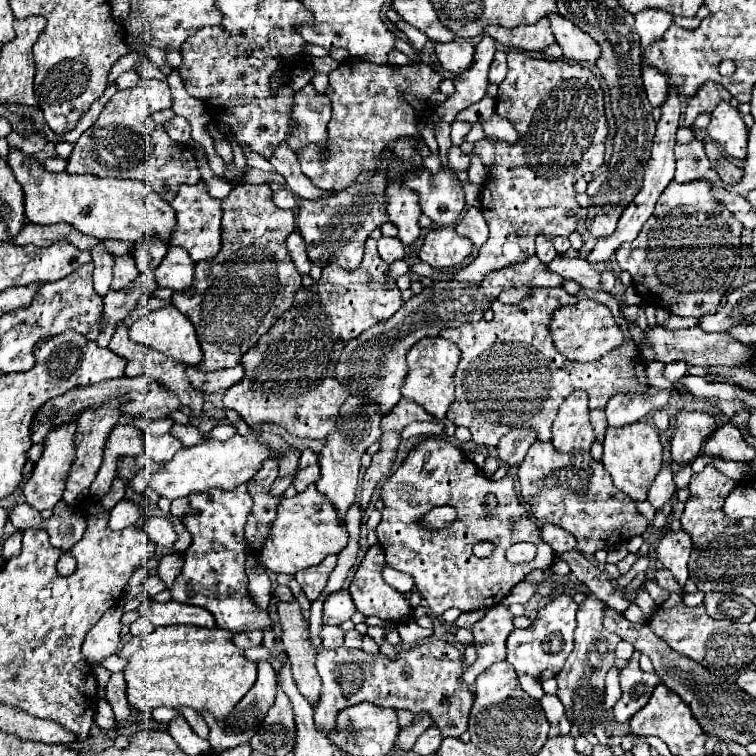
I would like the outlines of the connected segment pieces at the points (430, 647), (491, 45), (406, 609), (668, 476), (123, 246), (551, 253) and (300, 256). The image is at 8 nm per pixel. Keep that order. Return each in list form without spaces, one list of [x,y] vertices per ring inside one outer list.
[[[439,639],[399,653],[397,661],[389,661],[381,653],[373,657],[361,649],[341,647],[327,651],[321,647],[317,655],[317,671],[323,681],[323,695],[315,709],[315,725],[327,735],[329,731],[335,731],[339,711],[371,701],[381,707],[431,713],[431,719],[435,727],[441,729],[443,737],[461,737],[461,733],[467,731],[467,717],[474,703],[474,696],[461,683],[463,669],[465,665],[459,649]]]
[[[485,35],[475,45],[473,65],[467,71],[459,73],[459,77],[453,79],[455,91],[447,97],[447,101],[443,105],[437,107],[437,115],[443,121],[453,123],[453,119],[459,111],[463,111],[469,105],[483,99],[483,95],[487,93],[487,71],[493,61],[493,55],[495,55],[495,41],[489,35]]]
[[[379,545],[371,547],[371,549],[367,551],[367,555],[363,557],[357,573],[355,573],[355,579],[353,579],[351,585],[349,585],[349,593],[351,593],[351,597],[353,597],[353,603],[355,603],[357,611],[361,611],[365,617],[375,615],[375,617],[379,617],[379,619],[383,619],[383,621],[407,623],[407,621],[411,619],[413,609],[411,609],[411,605],[407,603],[407,599],[405,599],[403,593],[399,593],[397,589],[393,589],[391,585],[387,585],[387,583],[383,581],[383,577],[381,577],[383,565],[385,565],[383,549],[381,549]]]
[[[663,467],[663,469],[659,471],[659,475],[655,477],[651,489],[649,489],[647,501],[649,501],[655,509],[661,509],[661,507],[673,497],[675,489],[677,489],[677,485],[675,485],[675,481],[673,481],[673,471],[671,471],[671,467]]]
[[[103,240],[104,245],[107,245],[107,251],[113,255],[113,257],[119,257],[119,255],[123,255],[123,253],[130,253],[133,244],[130,242],[124,242],[119,240]]]
[[[539,235],[537,239],[537,253],[535,253],[543,263],[551,263],[555,257],[557,257],[557,251],[553,247],[553,243],[545,237],[545,235]]]
[[[293,231],[293,233],[287,237],[287,249],[289,249],[291,261],[293,261],[295,269],[299,271],[299,275],[309,275],[313,263],[311,263],[311,259],[307,257],[303,237],[301,237],[297,231]]]

